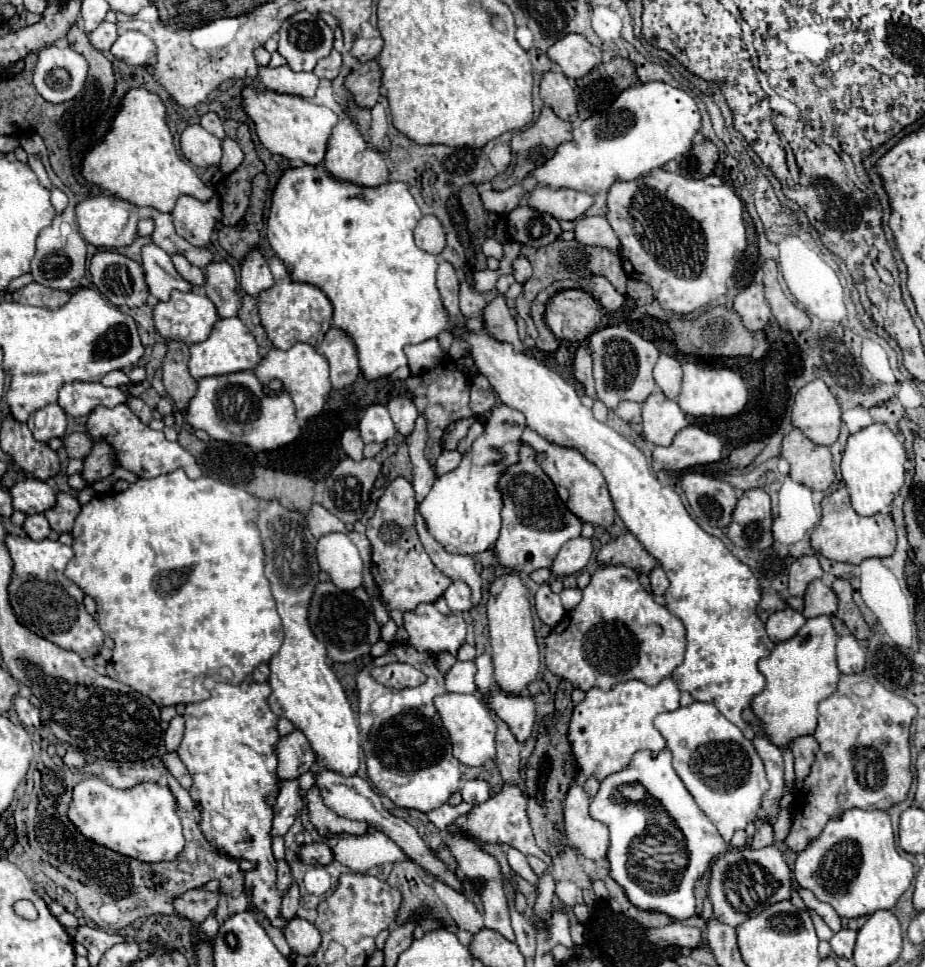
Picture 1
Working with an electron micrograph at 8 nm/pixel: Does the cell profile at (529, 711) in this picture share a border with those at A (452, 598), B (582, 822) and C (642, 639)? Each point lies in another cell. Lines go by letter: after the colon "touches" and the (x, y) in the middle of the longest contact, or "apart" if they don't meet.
A: apart
B: apart
C: apart

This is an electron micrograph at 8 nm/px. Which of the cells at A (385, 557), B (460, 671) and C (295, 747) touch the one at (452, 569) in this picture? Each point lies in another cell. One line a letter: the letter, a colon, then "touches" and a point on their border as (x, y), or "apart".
A: touches (426, 552)
B: apart
C: apart

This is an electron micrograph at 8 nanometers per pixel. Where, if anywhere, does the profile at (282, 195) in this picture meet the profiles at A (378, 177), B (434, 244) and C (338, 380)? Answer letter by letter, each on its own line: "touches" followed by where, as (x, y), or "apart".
A: touches (352, 182)
B: touches (415, 241)
C: touches (353, 346)

